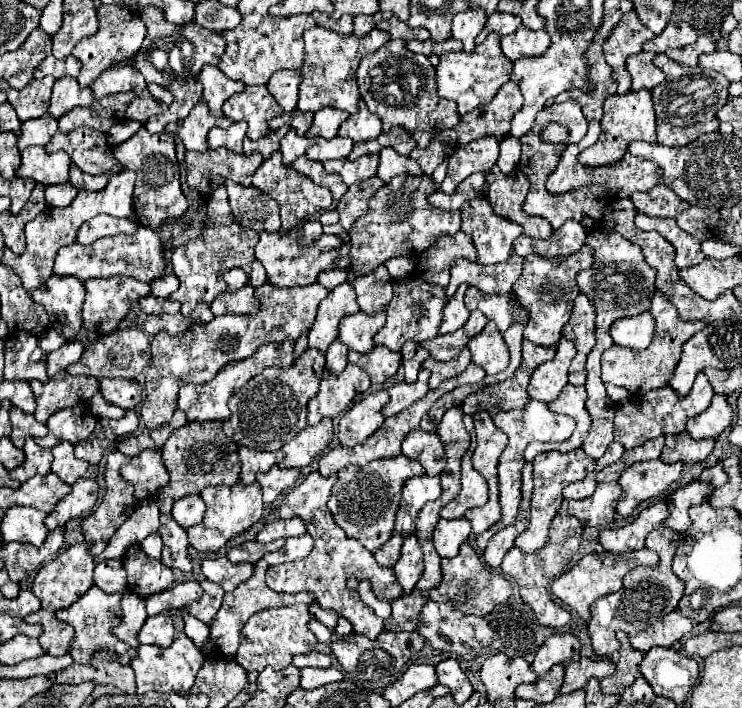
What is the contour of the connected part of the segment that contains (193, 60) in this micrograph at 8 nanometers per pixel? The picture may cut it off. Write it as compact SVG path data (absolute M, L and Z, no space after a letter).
M147 7L141 13L141 19L147 25L147 35L145 35L145 41L139 49L139 53L135 55L137 71L145 77L147 83L159 83L159 85L171 87L171 95L173 95L173 103L171 103L169 111L157 115L145 123L145 127L151 133L159 133L165 129L167 123L187 117L189 111L197 105L197 101L201 99L201 85L197 83L197 73L201 71L203 65L219 63L219 57L225 49L225 41L221 39L219 33L213 33L213 31L197 25L195 21L185 25L185 35L183 35L183 27L167 23L163 19L161 11L155 7Z

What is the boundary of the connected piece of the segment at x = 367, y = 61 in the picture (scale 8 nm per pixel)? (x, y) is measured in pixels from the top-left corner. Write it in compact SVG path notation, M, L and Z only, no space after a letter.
M395 39L377 49L377 53L365 57L357 69L359 91L367 109L381 119L383 131L401 125L413 133L419 147L427 147L437 131L455 127L461 115L457 113L457 105L453 105L453 101L437 95L435 67L429 59L425 55L411 53L405 45L405 41Z

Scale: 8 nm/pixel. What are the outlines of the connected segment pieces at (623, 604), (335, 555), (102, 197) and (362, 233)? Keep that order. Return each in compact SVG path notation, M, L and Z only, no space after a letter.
M657 527L653 529L653 533L649 533L647 537L647 547L653 549L659 557L659 563L655 567L637 567L633 571L629 571L625 575L623 587L617 593L605 595L601 599L597 599L591 605L591 621L589 621L589 637L593 643L593 649L597 655L603 657L611 657L613 653L619 651L619 641L615 637L615 631L621 629L627 635L639 633L643 629L647 629L653 621L659 621L661 617L665 617L665 613L671 613L677 603L679 597L683 595L683 581L679 581L679 577L671 571L671 561L675 555L675 549L679 545L679 533L675 533L669 527Z
M319 471L309 473L301 485L297 485L293 491L289 491L281 501L281 517L301 517L307 525L307 533L315 539L315 547L309 553L309 557L293 563L281 563L267 571L267 585L277 593L301 593L311 591L317 597L317 603L325 609L335 609L341 617L349 619L353 625L353 631L359 635L365 635L369 639L377 639L377 635L383 631L383 619L373 613L373 609L365 607L357 591L351 591L347 587L347 579L355 577L357 581L369 581L373 593L383 601L395 601L403 595L403 589L399 587L393 569L377 565L373 553L369 553L357 539L349 539L345 531L333 521L327 501L331 497L331 487L335 485L337 475L323 477Z
M125 169L123 173L115 175L107 187L103 191L79 191L77 197L73 199L73 203L69 207L45 207L45 211L41 211L33 221L29 221L25 225L25 237L27 237L27 249L21 255L15 255L13 251L9 251L7 247L3 249L3 259L1 263L5 267L11 267L23 281L23 287L27 291L37 289L39 285L43 285L51 275L53 275L53 261L55 255L61 247L65 245L73 245L77 239L77 231L79 227L93 219L99 213L105 215L113 215L113 217L129 217L133 213L133 185L135 185L135 173Z
M401 175L393 177L393 181L385 183L375 195L373 201L369 201L369 209L365 215L359 217L357 223L353 223L353 229L349 229L351 239L351 267L349 271L355 271L357 275L371 273L377 265L385 263L391 257L417 257L441 233L457 233L461 227L461 213L459 211L443 211L433 205L429 205L427 197L437 191L437 185L431 177L425 175Z

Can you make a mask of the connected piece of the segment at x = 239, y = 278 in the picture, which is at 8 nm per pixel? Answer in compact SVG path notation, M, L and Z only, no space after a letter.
M231 269L225 273L225 283L227 283L229 291L237 291L249 283L249 275L243 269Z

